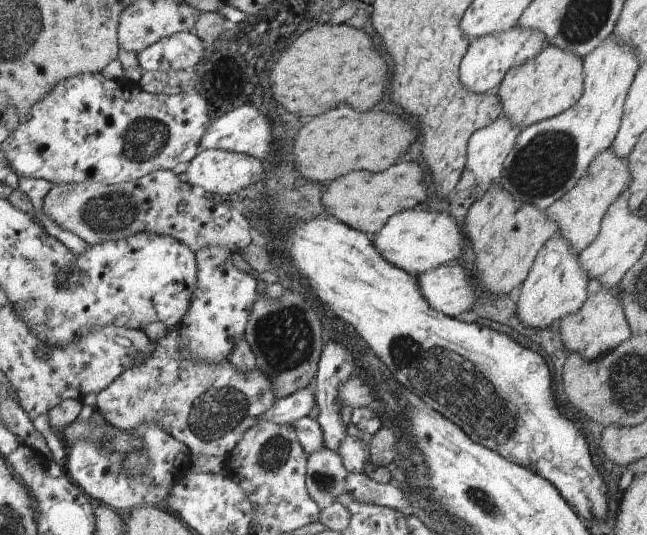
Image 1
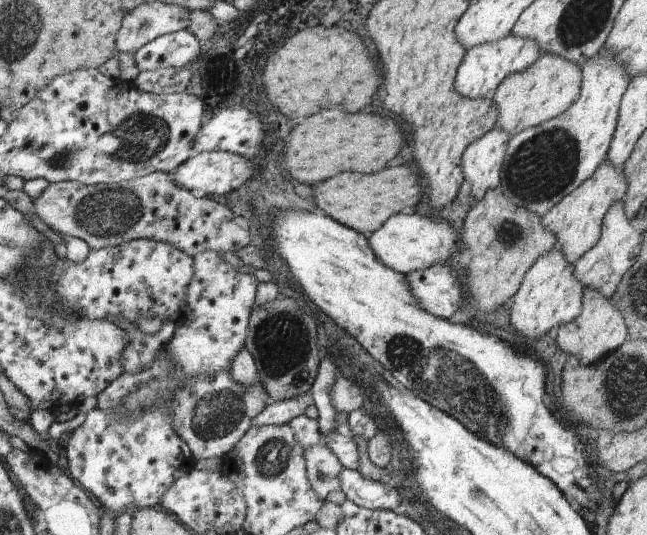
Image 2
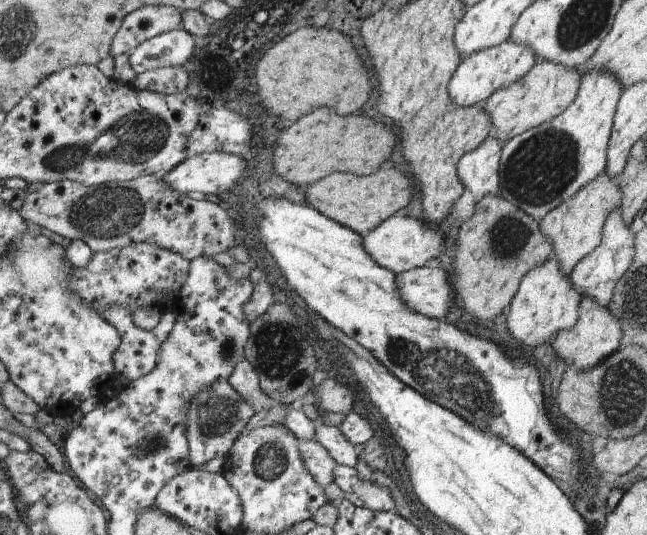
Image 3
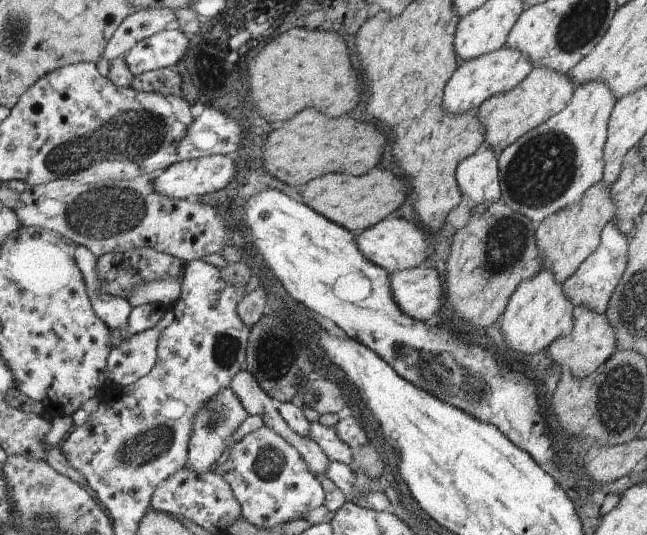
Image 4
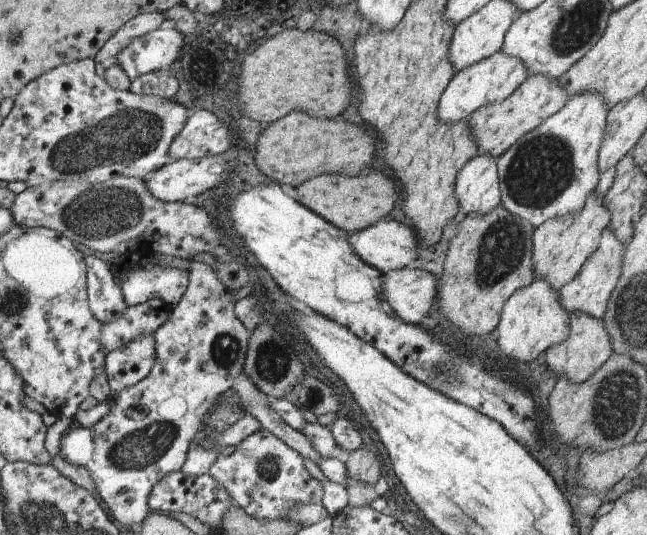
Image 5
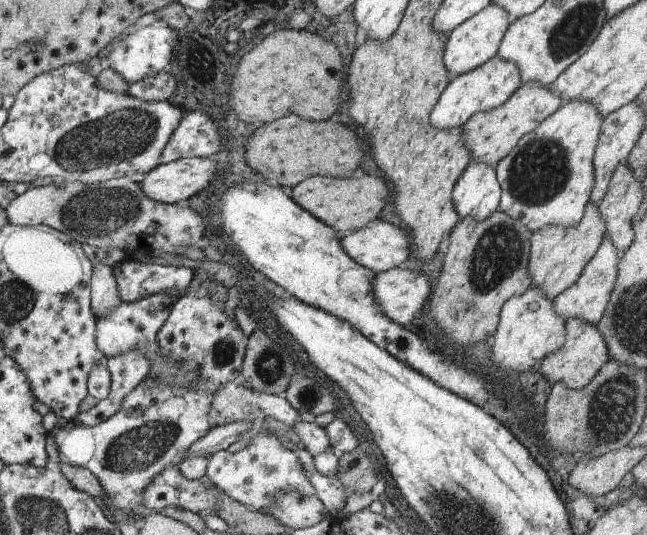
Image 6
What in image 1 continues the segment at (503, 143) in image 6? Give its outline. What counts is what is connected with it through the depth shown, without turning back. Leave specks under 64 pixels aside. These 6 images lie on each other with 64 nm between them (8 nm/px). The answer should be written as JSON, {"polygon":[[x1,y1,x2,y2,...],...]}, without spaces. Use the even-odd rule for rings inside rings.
{"polygon":[[547,44,546,48,541,50,541,54,507,73,497,91,499,98,503,100,503,115,515,126,525,129,575,106,583,98,584,82,584,59,569,50,561,50,553,44]]}

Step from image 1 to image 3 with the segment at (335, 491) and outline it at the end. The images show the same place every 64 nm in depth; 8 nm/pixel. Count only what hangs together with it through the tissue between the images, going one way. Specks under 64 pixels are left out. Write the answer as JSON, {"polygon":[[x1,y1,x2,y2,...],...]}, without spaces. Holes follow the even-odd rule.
{"polygon":[[300,440,300,450,304,455,309,474,321,484,323,490,327,485,335,483,335,466,338,462,323,444,314,440,311,442]]}

